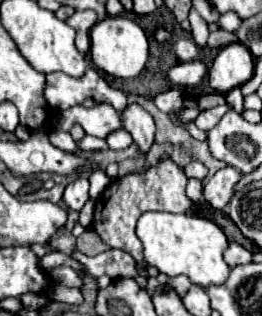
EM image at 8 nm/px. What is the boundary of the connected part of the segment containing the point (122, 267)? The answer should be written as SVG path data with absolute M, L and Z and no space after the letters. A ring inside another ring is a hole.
M78 249L72 251L72 257L76 261L80 261L88 273L96 275L96 277L102 277L104 273L112 279L118 279L118 277L132 277L138 281L138 285L142 289L148 289L146 287L146 277L142 277L138 271L136 271L136 261L132 259L130 253L126 251L120 251L120 249L108 249L96 257L86 257L84 253L80 253Z

